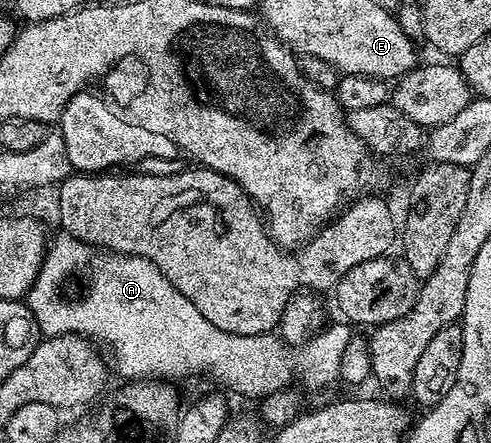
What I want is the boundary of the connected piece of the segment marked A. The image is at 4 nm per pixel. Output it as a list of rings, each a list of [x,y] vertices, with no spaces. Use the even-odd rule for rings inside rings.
[[[69,234],[61,235],[62,236],[56,237],[55,240],[53,237],[53,239],[49,241],[46,256],[42,259],[42,268],[38,271],[38,276],[35,278],[34,284],[31,286],[28,293],[30,312],[34,316],[35,322],[38,323],[38,331],[43,337],[69,336],[71,334],[75,336],[85,336],[87,340],[93,342],[95,345],[101,346],[107,353],[110,351],[111,354],[114,355],[114,364],[118,367],[119,374],[126,376],[122,378],[125,378],[127,381],[141,380],[143,378],[174,378],[170,376],[186,376],[190,372],[207,372],[208,375],[215,376],[218,380],[223,380],[228,387],[235,388],[235,390],[242,396],[259,396],[259,398],[265,398],[272,394],[276,394],[282,389],[289,389],[291,385],[294,384],[292,382],[297,376],[302,376],[303,382],[310,388],[322,388],[325,384],[330,384],[333,380],[337,381],[339,379],[338,371],[342,365],[344,350],[348,346],[348,342],[352,339],[352,332],[350,332],[352,331],[352,328],[349,323],[341,322],[342,324],[334,324],[331,328],[326,329],[323,327],[321,331],[309,341],[308,347],[305,349],[307,352],[304,353],[303,356],[298,353],[301,351],[287,346],[277,335],[274,334],[263,334],[260,336],[228,334],[224,330],[220,330],[220,326],[212,326],[212,322],[208,322],[208,318],[204,318],[204,314],[200,314],[200,310],[196,310],[196,306],[192,306],[192,302],[188,302],[188,298],[184,298],[184,294],[180,294],[180,290],[176,290],[176,286],[172,286],[172,282],[168,282],[168,278],[165,274],[148,258],[144,258],[143,256],[129,256],[123,252],[107,252],[105,250],[99,250],[90,247],[88,244],[82,243],[82,241],[76,239],[75,236]],[[70,272],[79,272],[80,275],[86,276],[86,293],[84,293],[79,300],[65,300],[65,298],[62,297],[62,283],[69,278]]]

